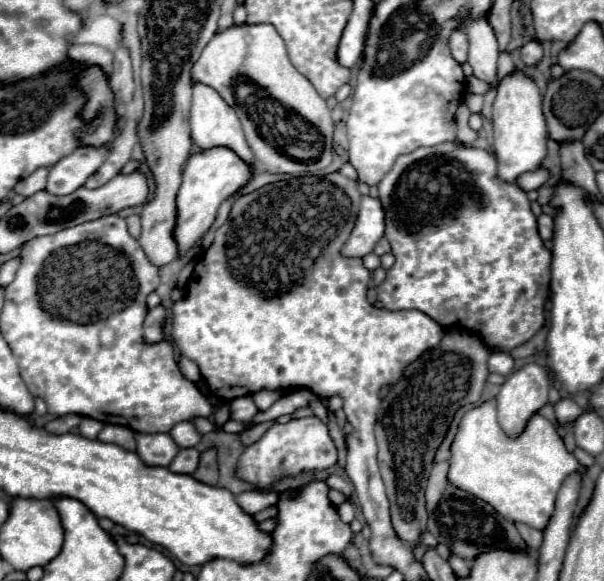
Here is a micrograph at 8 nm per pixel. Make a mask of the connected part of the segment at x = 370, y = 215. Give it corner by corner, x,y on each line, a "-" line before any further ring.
373,196
361,198
361,210
357,216
357,224
343,246
341,254
349,258
361,258
369,252
373,252
375,244
385,234
385,210
381,208
381,200

